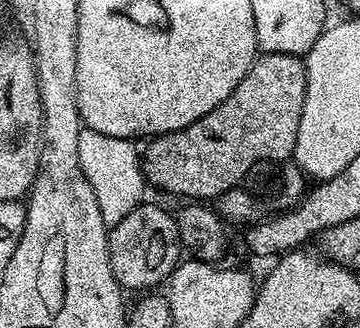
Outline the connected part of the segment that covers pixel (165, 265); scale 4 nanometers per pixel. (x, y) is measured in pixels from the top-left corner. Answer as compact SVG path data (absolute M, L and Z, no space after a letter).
M143 202L138 207L133 208L119 224L113 225L109 229L108 239L110 241L110 266L116 282L123 289L146 288L142 290L154 290L157 284L165 285L170 279L170 275L180 263L178 256L178 244L180 245L180 233L178 222L173 215L170 216L162 208L157 208L154 204Z

